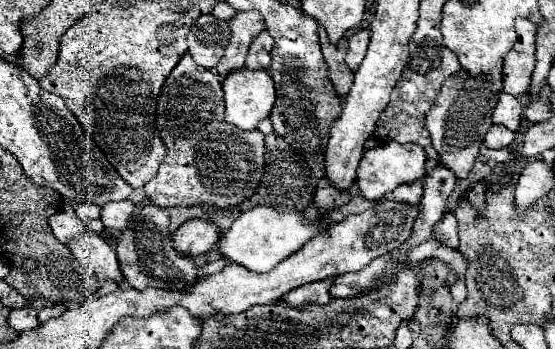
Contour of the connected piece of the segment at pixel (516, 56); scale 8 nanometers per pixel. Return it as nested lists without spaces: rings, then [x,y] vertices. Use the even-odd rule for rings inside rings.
[[[516,17],[516,33],[518,41],[514,47],[508,51],[504,57],[504,67],[502,67],[502,85],[504,91],[522,97],[530,89],[532,81],[532,71],[536,63],[536,25],[530,23],[524,17]]]

